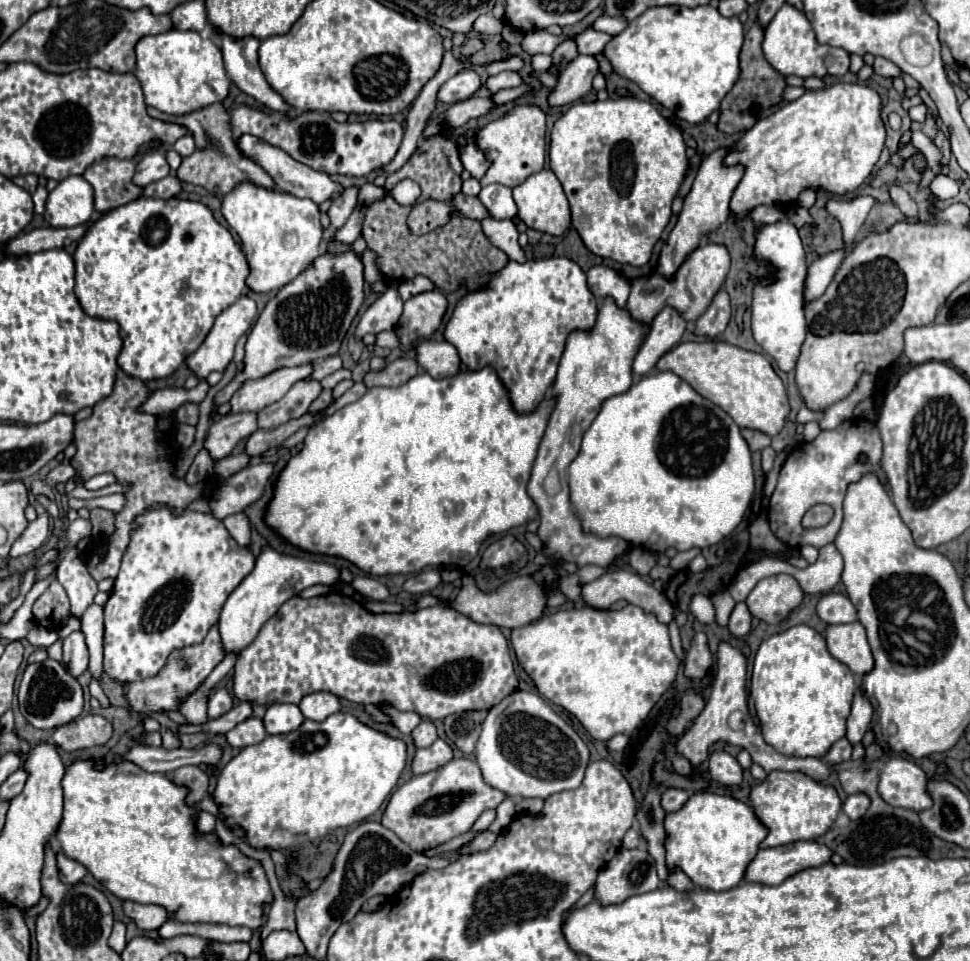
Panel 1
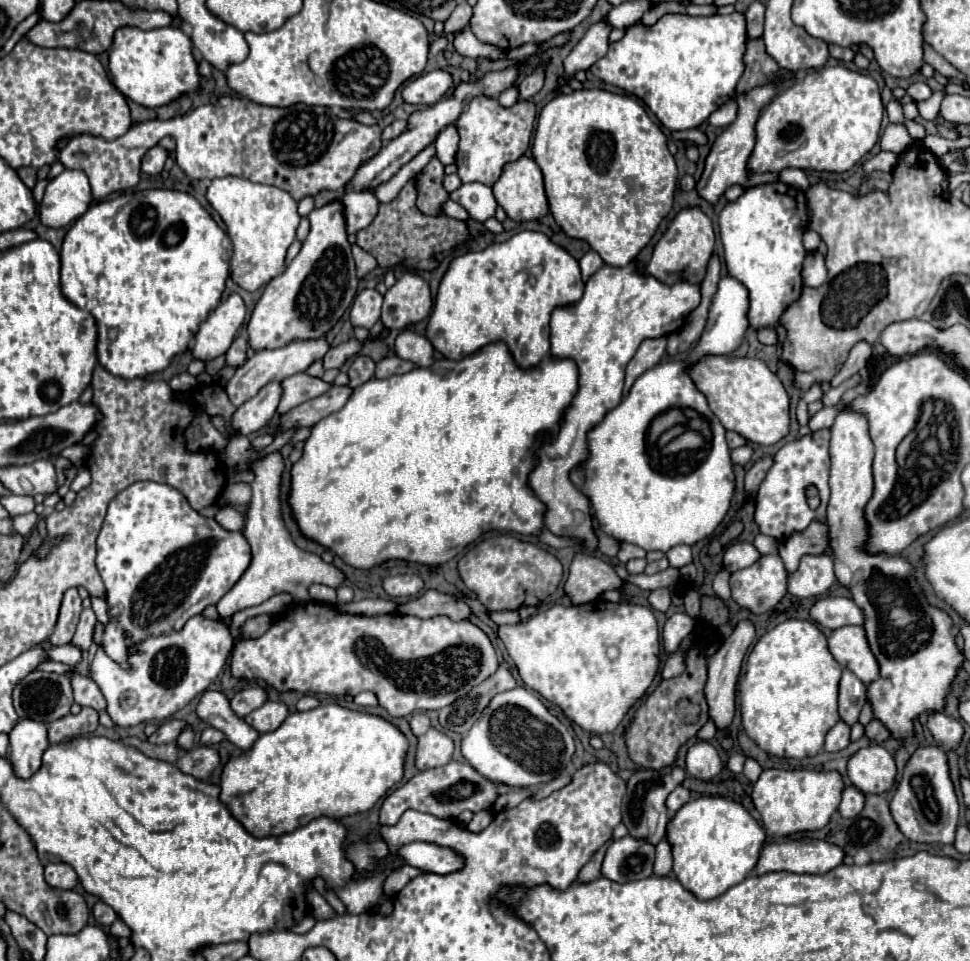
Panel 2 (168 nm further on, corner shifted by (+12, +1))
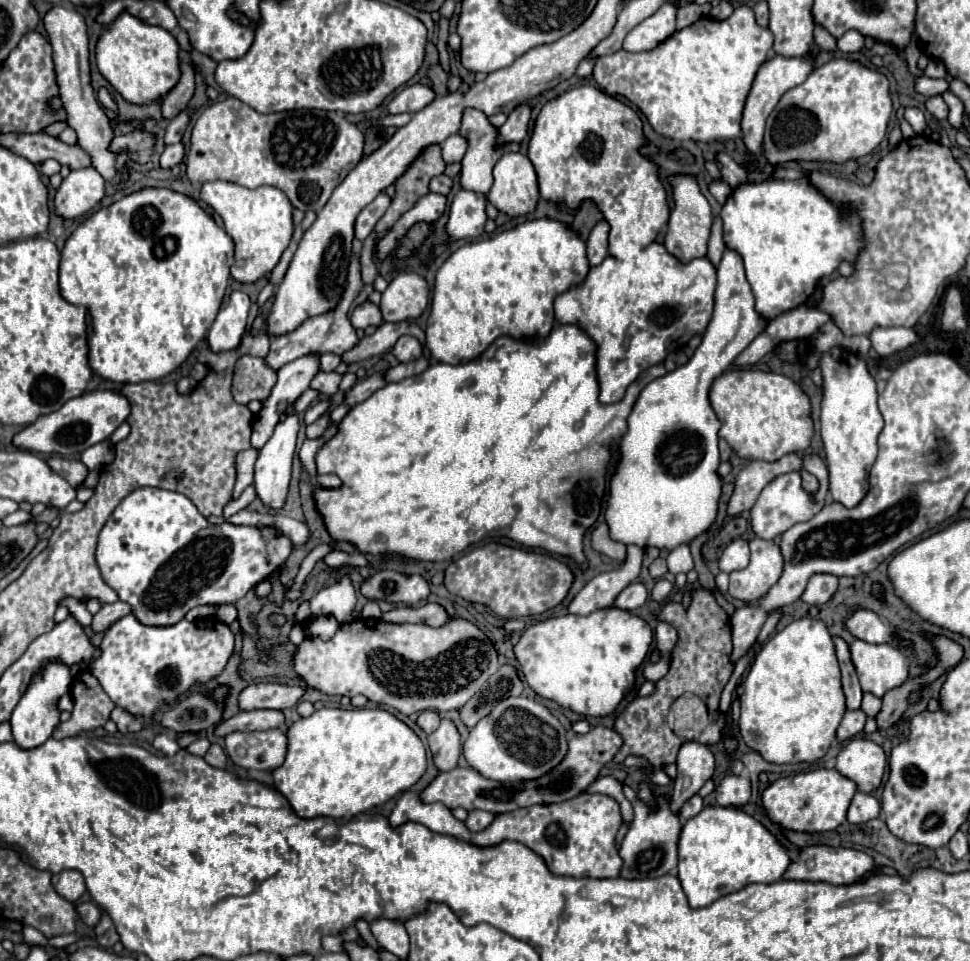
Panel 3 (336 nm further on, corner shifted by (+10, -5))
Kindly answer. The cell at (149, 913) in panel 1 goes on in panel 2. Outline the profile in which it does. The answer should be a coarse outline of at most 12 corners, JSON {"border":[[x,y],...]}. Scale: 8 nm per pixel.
{"border":[[98,901],[92,907],[94,919],[108,927],[118,917],[114,909],[106,903]]}

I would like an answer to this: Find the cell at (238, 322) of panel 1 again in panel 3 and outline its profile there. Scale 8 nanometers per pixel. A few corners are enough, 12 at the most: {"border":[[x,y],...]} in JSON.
{"border":[[234,291],[208,331],[210,351],[238,347],[250,299]]}

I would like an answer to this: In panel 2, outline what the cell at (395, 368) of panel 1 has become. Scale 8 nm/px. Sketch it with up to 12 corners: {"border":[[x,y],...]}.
{"border":[[396,355],[376,363],[376,377],[392,377],[408,373],[416,365]]}

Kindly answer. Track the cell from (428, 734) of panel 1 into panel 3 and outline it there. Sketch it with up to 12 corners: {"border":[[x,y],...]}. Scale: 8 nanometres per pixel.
{"border":[[422,711],[418,727],[430,735],[440,725],[436,711]]}

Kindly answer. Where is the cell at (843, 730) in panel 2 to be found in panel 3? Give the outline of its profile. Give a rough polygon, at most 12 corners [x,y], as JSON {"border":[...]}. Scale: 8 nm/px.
{"border":[[846,711],[836,741],[844,743],[864,729],[864,711]]}

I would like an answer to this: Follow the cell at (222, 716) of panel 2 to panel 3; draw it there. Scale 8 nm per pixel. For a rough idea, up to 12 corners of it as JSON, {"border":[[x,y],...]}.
{"border":[[286,731],[230,733],[230,759],[256,771],[282,765]]}

